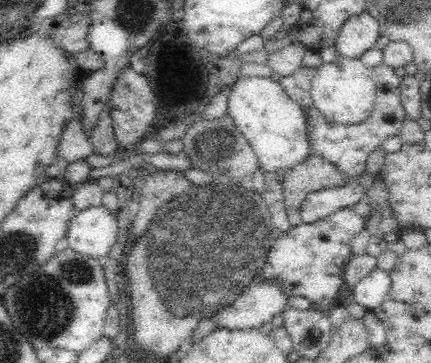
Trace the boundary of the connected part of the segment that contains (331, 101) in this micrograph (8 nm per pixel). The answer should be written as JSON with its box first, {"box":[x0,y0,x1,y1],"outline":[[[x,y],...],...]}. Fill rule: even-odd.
{"box":[309,57,376,124],"outline":[[[339,57],[333,63],[319,66],[309,83],[313,105],[329,121],[358,124],[371,115],[376,103],[376,83],[372,71],[359,58]]]}

